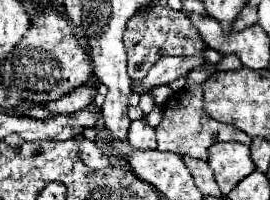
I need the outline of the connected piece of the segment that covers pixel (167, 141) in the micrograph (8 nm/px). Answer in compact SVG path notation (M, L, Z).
M185 85L181 91L177 91L173 95L173 101L169 101L169 105L165 105L163 109L163 121L161 125L155 129L157 133L157 149L159 151L173 151L177 155L189 155L189 157L197 157L197 159L208 160L208 148L213 143L219 141L237 141L243 145L251 145L251 137L247 133L243 133L241 129L227 125L227 123L217 123L215 119L211 119L205 109L203 109L203 89L201 85Z

